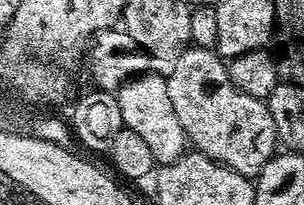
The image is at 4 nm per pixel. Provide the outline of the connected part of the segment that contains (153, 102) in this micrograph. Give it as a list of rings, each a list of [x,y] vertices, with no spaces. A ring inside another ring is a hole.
[[[143,73],[126,81],[119,87],[117,97],[124,127],[137,132],[137,136],[145,140],[149,152],[153,152],[156,164],[164,167],[188,153],[189,143],[185,136],[185,128],[181,128],[181,120],[177,120],[177,112],[173,112],[173,104],[169,101],[167,79],[162,73],[155,73]]]

